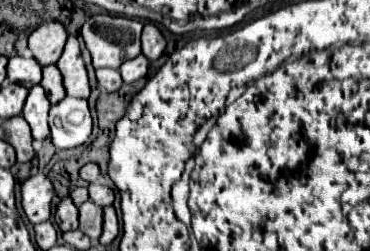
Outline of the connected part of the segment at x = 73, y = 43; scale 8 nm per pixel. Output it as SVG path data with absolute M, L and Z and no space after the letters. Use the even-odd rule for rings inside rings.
M71 35L67 39L65 51L63 51L61 59L57 61L57 67L63 73L63 85L65 85L67 95L87 99L89 93L91 93L91 87L89 87L89 79L87 79L83 57L81 57L79 41L77 41L75 35Z

